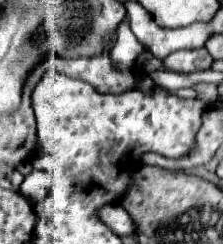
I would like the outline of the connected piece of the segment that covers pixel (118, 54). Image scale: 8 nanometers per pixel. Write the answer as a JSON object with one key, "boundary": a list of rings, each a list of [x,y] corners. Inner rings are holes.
{"boundary":[[[128,16],[122,21],[122,27],[118,31],[118,41],[116,45],[110,49],[110,59],[114,69],[118,71],[128,71],[134,67],[136,57],[144,51],[144,47],[140,47],[138,39],[132,35]]]}

